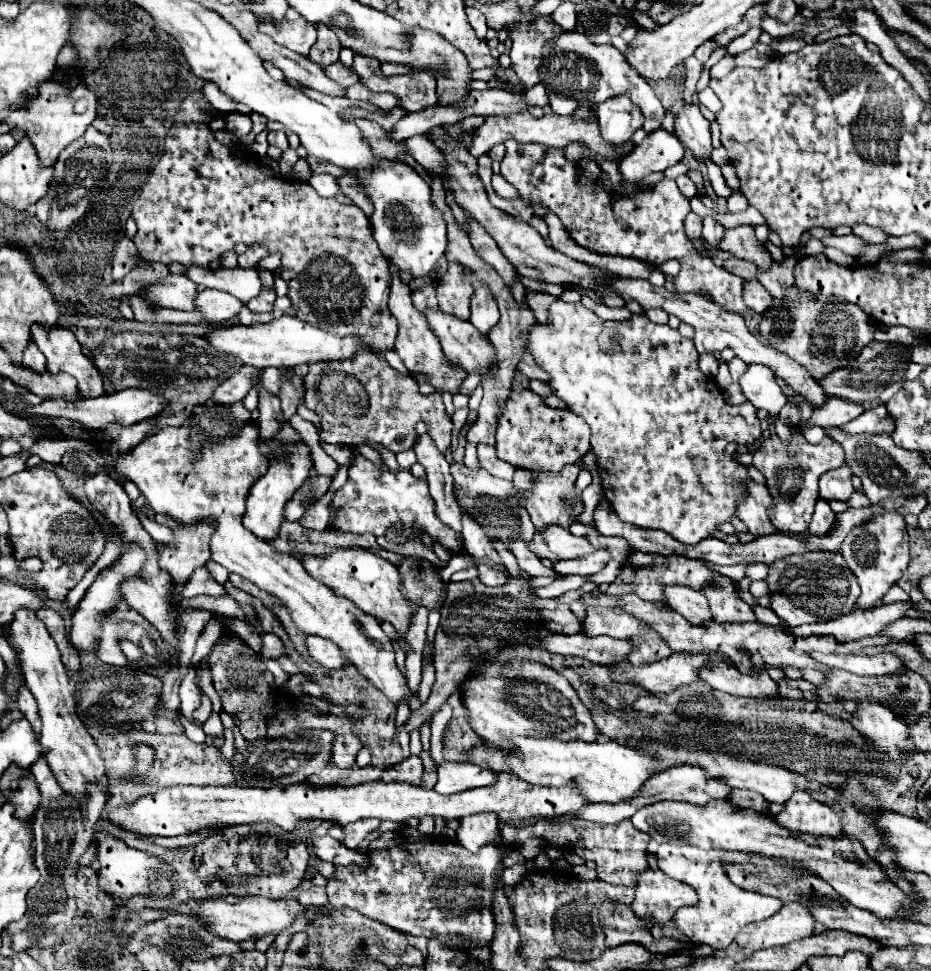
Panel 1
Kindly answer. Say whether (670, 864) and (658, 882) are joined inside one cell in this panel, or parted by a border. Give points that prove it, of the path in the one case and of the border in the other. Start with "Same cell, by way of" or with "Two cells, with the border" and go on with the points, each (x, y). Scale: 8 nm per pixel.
Two cells, with the border (659, 870), (663, 871), (668, 877), (693, 887), (693, 890), (696, 890), (698, 894), (698, 904), (696, 906), (679, 908), (672, 920)

